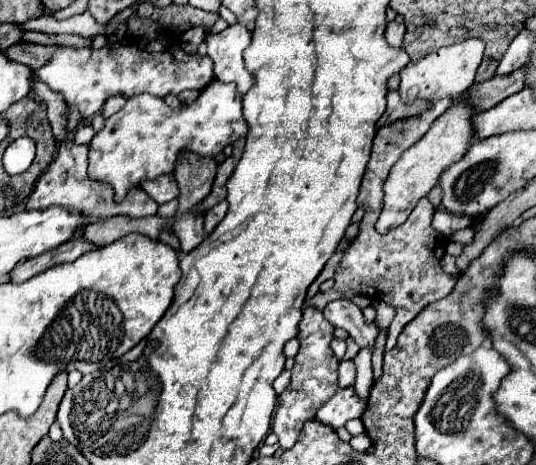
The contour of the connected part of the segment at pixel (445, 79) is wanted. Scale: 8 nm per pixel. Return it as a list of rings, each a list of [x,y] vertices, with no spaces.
[[[478,37],[448,45],[438,49],[436,53],[430,53],[418,61],[410,61],[406,67],[400,69],[400,95],[404,103],[412,103],[414,99],[422,97],[422,99],[442,99],[442,97],[458,97],[462,91],[466,91],[468,87],[474,85],[474,75],[476,69],[482,61],[484,55],[484,41]]]

